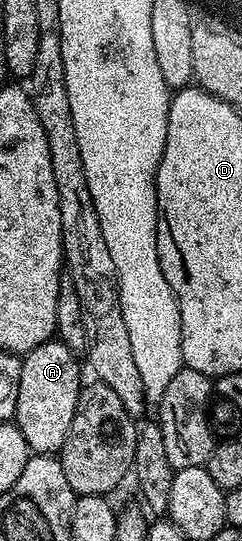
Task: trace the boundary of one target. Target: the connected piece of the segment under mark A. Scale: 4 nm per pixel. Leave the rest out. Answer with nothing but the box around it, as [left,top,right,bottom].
[16,337,83,455]

